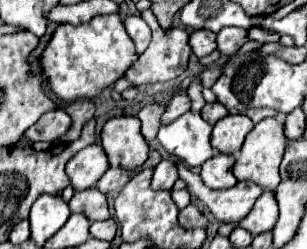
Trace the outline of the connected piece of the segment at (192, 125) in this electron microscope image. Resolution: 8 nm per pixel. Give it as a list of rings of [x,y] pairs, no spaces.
[[[186,112],[168,126],[160,126],[158,142],[174,156],[182,158],[186,166],[202,166],[208,158],[214,156],[210,146],[212,126],[202,120],[196,112]]]

